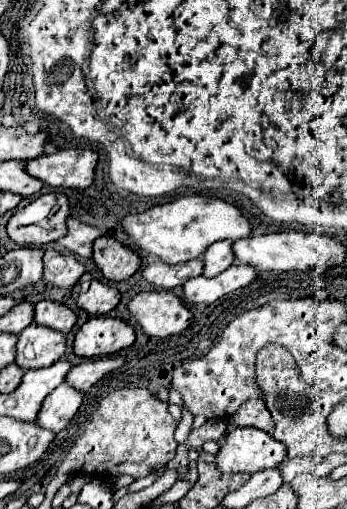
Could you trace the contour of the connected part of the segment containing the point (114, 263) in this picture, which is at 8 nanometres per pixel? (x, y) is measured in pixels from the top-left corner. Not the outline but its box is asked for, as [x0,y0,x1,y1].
[93,235,141,281]

